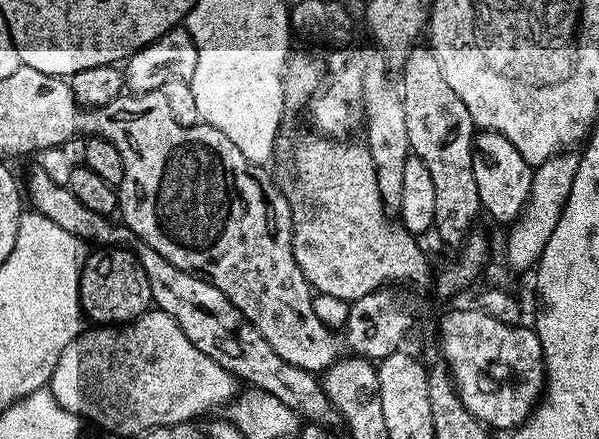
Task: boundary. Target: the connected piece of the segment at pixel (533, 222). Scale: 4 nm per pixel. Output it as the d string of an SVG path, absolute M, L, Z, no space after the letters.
M561 153L533 170L528 203L520 218L507 228L508 240L504 243L504 259L514 270L524 271L527 267L529 270L540 262L546 241L550 241L554 225L558 225L558 217L562 217L562 209L570 197L570 185L574 185L574 173L578 173L579 164L579 154Z

